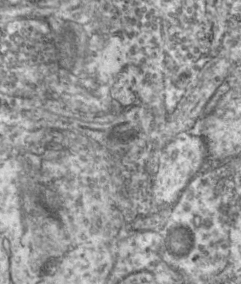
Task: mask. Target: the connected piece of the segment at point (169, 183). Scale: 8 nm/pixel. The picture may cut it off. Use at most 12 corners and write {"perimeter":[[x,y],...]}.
{"perimeter":[[186,131],[162,150],[152,179],[171,207],[208,160],[202,135]]}

